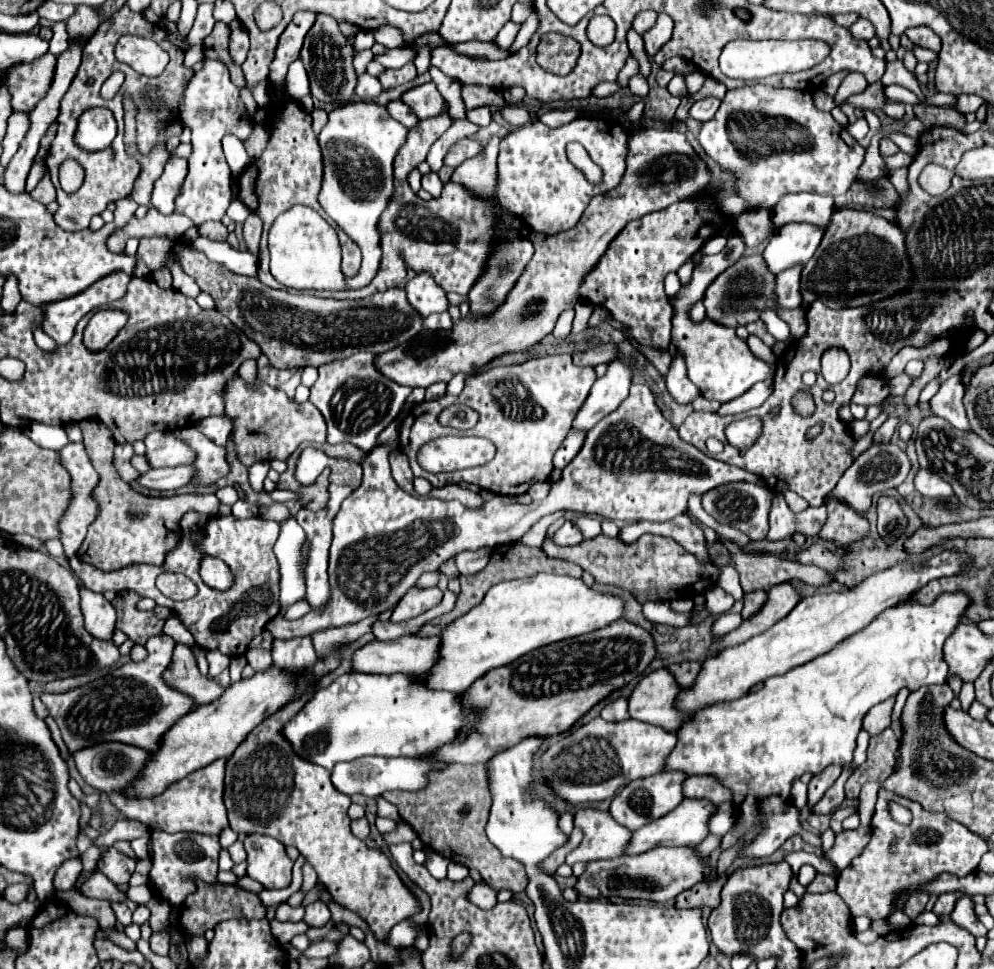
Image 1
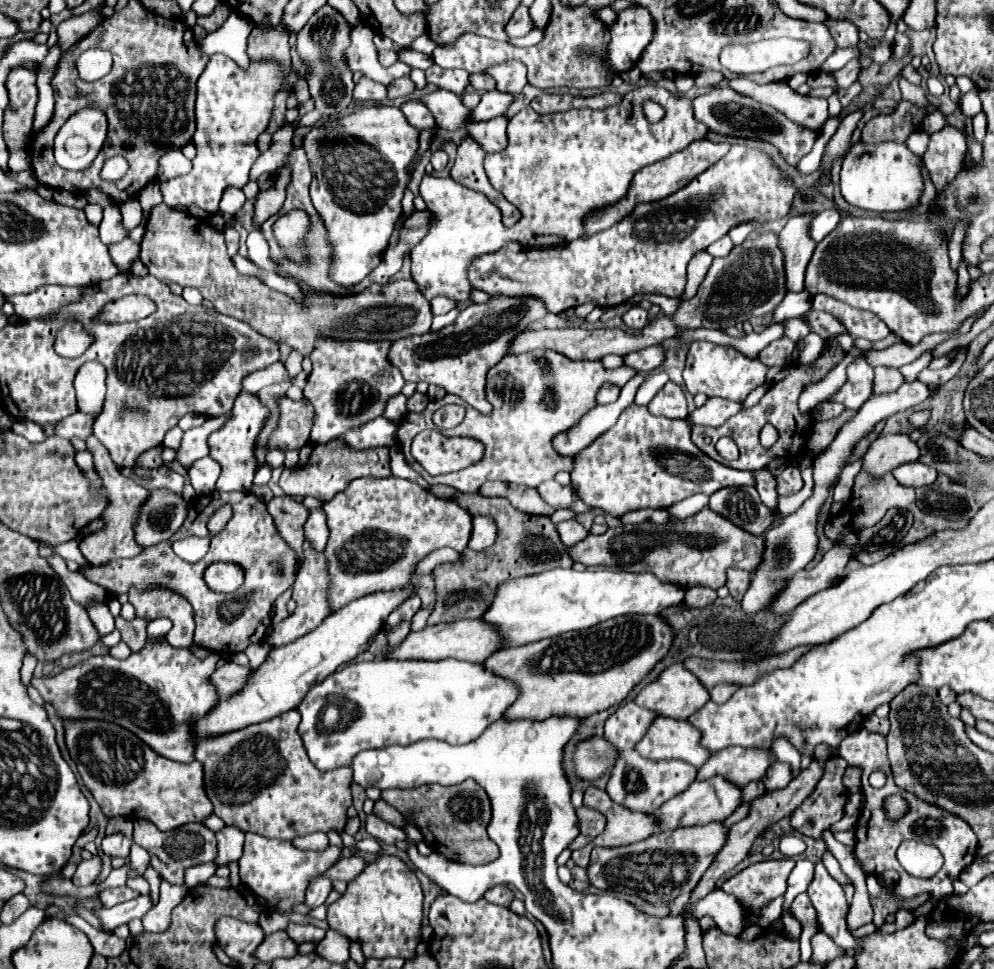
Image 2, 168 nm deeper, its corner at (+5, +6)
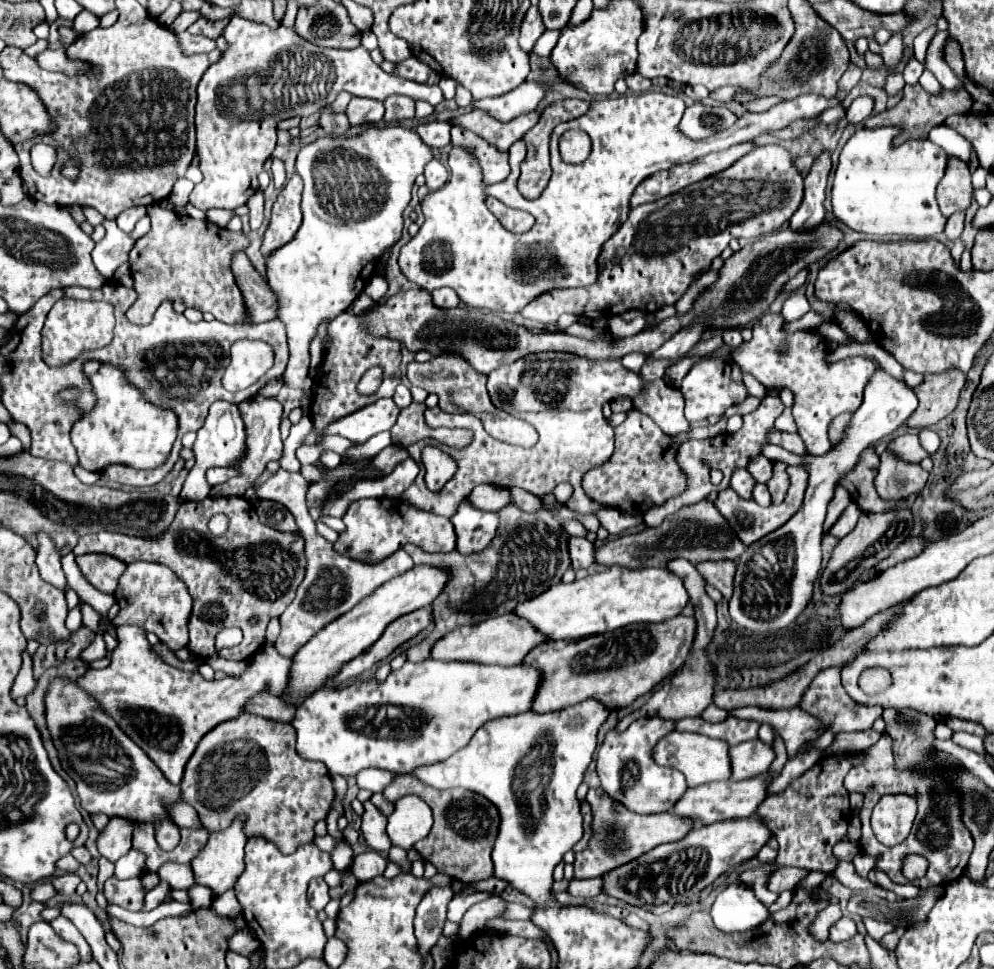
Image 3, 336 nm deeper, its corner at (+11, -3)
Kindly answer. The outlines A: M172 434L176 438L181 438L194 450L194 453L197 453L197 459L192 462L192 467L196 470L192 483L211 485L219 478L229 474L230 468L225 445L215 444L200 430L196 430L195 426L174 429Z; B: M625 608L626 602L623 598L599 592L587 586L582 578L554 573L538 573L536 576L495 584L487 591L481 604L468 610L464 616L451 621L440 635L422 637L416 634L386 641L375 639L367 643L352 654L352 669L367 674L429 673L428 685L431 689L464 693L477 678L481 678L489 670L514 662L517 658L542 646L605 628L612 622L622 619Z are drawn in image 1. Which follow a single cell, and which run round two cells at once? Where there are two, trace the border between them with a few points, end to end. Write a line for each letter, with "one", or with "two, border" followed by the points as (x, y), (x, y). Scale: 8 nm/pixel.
A: one
B: two, border (440, 635), (439, 654), (436, 663), (428, 672)

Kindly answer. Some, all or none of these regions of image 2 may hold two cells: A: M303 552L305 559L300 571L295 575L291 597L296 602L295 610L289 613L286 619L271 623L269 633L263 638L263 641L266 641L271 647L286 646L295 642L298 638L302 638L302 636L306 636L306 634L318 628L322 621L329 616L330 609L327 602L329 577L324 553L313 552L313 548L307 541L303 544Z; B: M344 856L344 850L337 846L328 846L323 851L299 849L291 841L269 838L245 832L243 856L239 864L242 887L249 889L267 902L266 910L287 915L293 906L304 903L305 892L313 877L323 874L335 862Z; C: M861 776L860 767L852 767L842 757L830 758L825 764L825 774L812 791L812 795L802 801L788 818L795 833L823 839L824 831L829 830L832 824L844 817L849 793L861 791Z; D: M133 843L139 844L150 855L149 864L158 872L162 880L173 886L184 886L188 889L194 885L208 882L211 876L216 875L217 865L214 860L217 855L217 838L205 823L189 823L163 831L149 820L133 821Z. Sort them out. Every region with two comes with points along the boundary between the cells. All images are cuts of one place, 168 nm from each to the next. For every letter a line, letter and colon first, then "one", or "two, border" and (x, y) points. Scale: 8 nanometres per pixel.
A: one
B: one
C: two, border (848, 764), (842, 774), (841, 781), (849, 792)
D: two, border (213, 862), (207, 861), (191, 866), (184, 873), (185, 884)

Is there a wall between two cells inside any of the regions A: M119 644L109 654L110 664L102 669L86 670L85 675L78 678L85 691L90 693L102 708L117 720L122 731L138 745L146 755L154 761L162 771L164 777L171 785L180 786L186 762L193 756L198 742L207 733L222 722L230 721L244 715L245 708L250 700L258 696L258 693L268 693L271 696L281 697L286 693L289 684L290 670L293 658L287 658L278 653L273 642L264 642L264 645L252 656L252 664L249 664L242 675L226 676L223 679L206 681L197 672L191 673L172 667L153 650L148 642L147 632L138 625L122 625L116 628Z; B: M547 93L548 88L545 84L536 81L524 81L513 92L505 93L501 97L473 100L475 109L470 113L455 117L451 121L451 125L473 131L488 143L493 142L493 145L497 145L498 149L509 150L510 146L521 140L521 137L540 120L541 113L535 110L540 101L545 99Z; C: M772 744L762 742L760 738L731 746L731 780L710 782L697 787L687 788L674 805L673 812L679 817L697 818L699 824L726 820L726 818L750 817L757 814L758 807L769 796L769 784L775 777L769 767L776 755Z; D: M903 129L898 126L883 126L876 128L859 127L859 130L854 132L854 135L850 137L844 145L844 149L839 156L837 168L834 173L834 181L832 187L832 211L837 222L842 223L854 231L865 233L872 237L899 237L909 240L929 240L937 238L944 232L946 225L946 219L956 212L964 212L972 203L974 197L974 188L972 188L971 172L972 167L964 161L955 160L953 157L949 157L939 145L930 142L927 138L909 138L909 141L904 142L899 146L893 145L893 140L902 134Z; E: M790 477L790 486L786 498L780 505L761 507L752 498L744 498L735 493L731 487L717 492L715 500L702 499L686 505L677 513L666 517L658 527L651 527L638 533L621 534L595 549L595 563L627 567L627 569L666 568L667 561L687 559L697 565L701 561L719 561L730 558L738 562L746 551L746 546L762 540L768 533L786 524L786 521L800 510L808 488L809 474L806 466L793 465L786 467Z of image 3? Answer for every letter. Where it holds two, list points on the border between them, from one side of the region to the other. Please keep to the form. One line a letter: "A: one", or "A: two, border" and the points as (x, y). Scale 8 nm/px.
A: one
B: two, border (475, 108), (485, 109), (502, 121), (534, 110)
C: two, border (768, 770), (766, 769), (749, 778), (731, 780)
D: two, border (949, 157), (935, 191), (939, 211), (946, 218)
E: two, border (714, 500), (713, 503), (717, 510), (745, 546)

